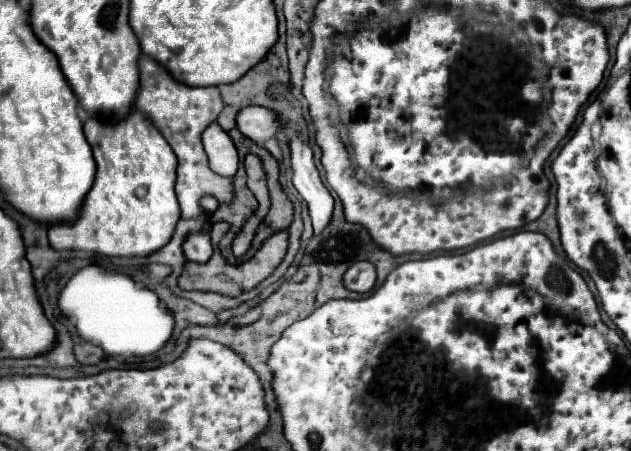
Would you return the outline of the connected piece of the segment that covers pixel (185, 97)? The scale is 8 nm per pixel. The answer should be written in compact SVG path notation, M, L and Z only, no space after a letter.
M148 55L138 57L138 93L136 93L136 107L144 111L154 125L162 131L164 139L170 143L178 157L178 179L176 179L176 197L180 205L180 215L184 219L196 219L204 215L200 207L200 199L204 195L216 197L220 203L232 199L232 179L220 179L210 167L208 157L202 147L202 131L216 121L224 103L220 99L218 87L190 87L176 81L160 63L150 59Z

